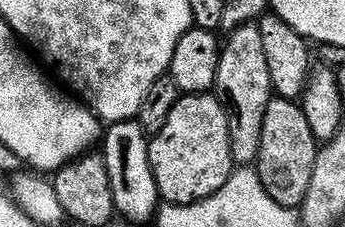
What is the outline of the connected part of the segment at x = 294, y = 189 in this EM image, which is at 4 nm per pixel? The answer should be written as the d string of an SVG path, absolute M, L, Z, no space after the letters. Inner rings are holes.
M272 97L265 105L265 121L261 121L261 145L259 155L255 158L254 168L259 173L261 185L265 185L265 193L277 201L277 205L298 208L305 197L305 189L309 189L309 177L313 177L313 161L317 150L317 141L313 137L313 129L309 129L309 121L305 121L305 113L294 99Z

